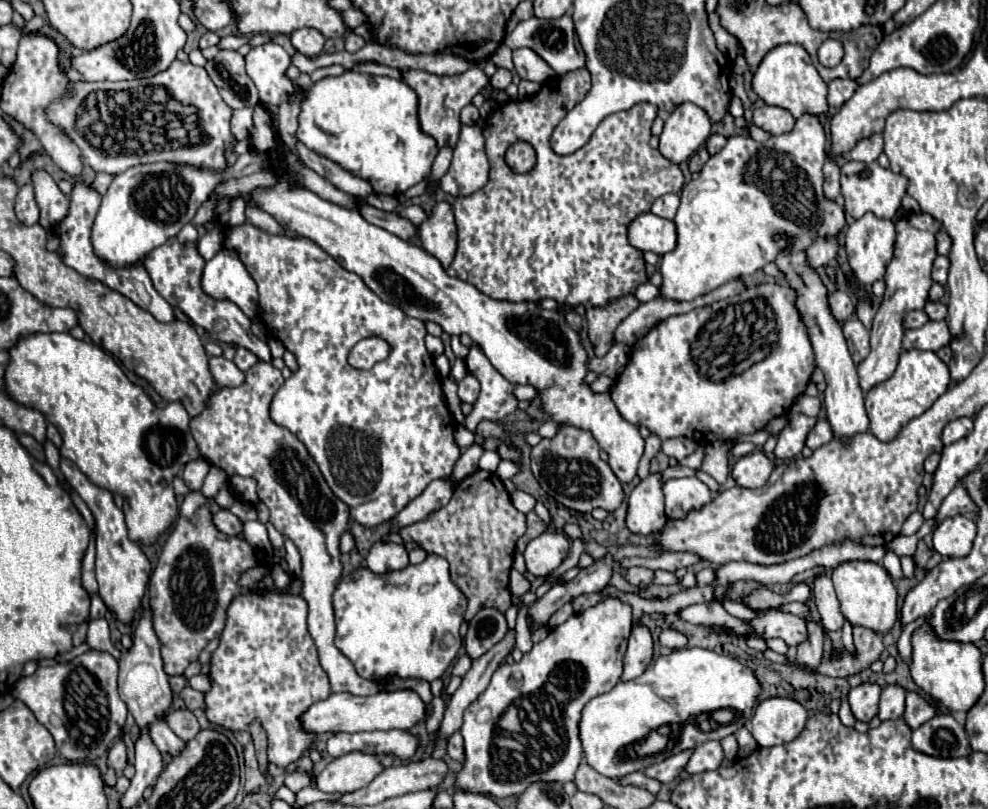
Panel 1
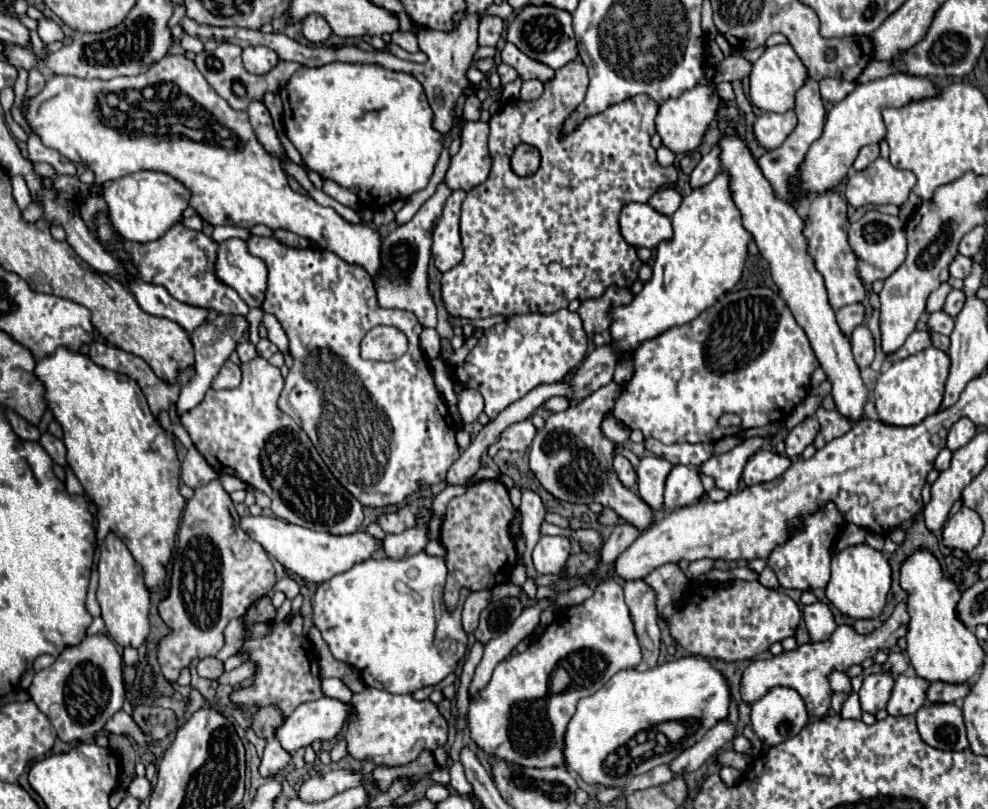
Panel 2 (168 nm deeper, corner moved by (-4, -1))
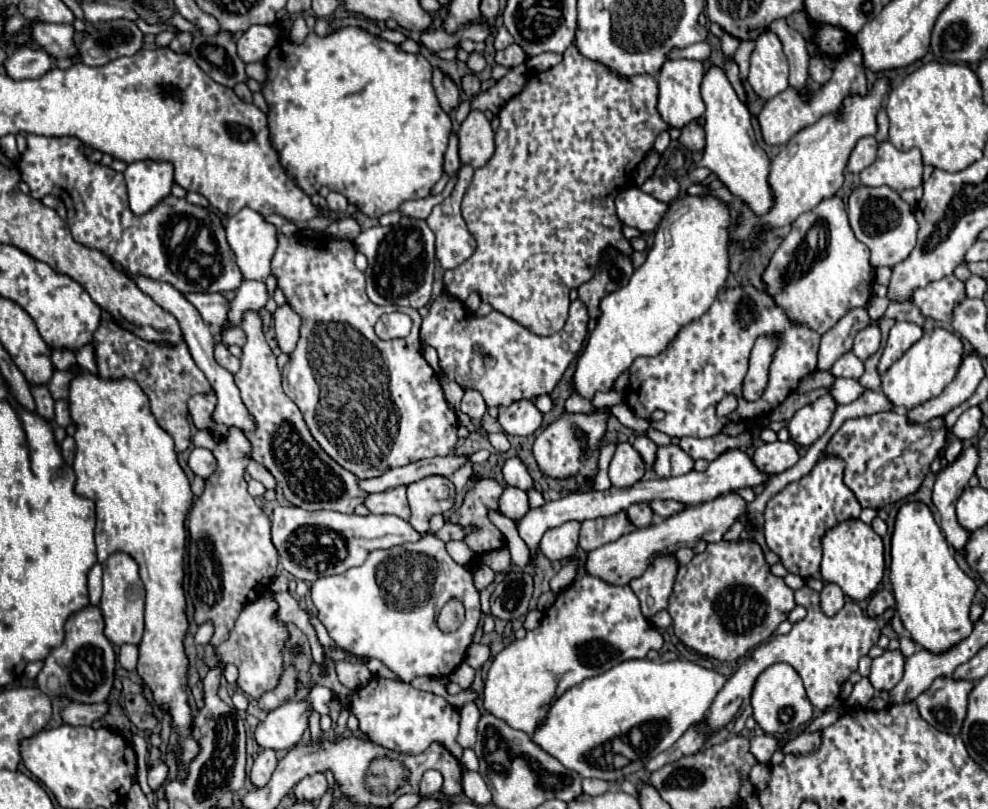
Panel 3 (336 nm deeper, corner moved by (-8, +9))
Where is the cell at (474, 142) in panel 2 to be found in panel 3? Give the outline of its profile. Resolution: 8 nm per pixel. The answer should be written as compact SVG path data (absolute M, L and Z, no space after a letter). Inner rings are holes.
M470 111L462 123L458 135L460 161L472 165L474 169L484 167L494 155L494 131L488 117L482 111Z

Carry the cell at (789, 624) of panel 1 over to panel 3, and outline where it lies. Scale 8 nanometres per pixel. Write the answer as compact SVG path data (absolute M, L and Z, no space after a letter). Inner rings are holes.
M750 541L708 543L706 551L678 569L668 613L676 637L704 657L736 661L768 641L796 607L794 591L768 571L764 553Z

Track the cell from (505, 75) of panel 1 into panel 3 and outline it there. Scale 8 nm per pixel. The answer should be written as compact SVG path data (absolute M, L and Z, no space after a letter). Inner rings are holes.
M512 45L512 47L506 47L502 51L496 53L496 63L506 67L506 69L512 69L516 65L522 65L526 61L526 53L520 49L520 45Z

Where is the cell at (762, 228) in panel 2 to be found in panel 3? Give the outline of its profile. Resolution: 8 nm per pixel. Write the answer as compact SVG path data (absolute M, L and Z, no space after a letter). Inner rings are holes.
M708 67L702 81L702 97L706 103L706 113L704 113L706 149L704 149L700 165L716 173L718 179L730 189L730 193L736 195L740 201L744 201L752 209L754 215L758 217L766 215L774 205L774 193L768 183L770 159L764 153L764 149L756 143L754 129L750 123L750 111L746 103L738 99L736 91L726 79L724 69L720 67Z

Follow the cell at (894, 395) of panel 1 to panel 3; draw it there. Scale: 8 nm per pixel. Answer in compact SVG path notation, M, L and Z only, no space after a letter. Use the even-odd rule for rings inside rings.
M932 329L930 333L924 333L924 337L914 343L892 367L882 375L882 393L890 399L894 407L902 407L906 411L918 407L920 403L926 403L928 399L940 395L944 387L954 379L960 361L962 361L964 349L960 339L946 331L946 329Z

